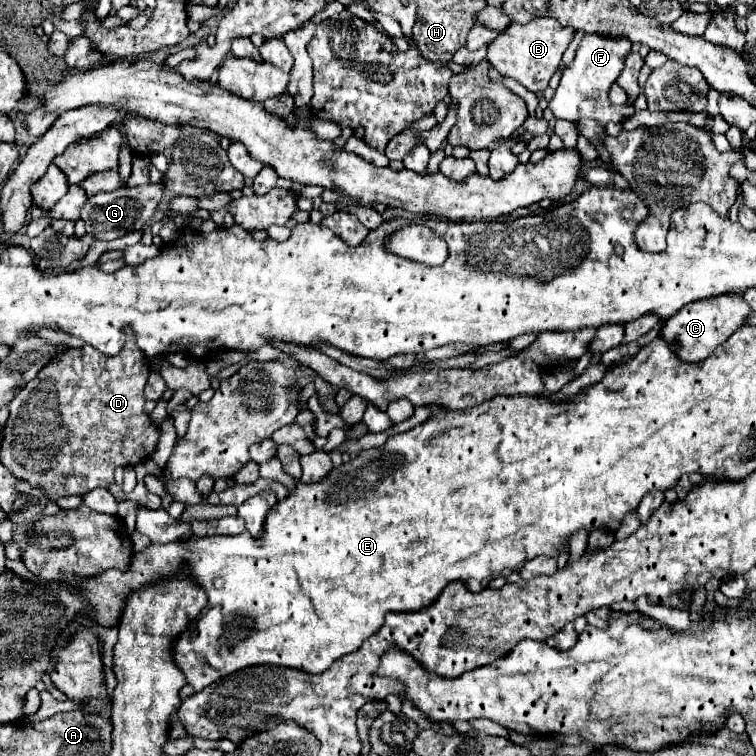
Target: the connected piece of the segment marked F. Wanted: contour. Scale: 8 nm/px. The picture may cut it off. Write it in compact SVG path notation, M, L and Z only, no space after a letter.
M597 33L585 35L573 63L563 71L559 87L555 89L555 97L549 103L549 109L553 111L555 119L565 119L575 123L581 117L589 117L601 125L607 125L609 121L623 123L625 119L633 117L635 113L633 107L615 107L607 99L609 87L619 77L621 65L625 61L625 53L629 51L631 51L631 41L627 37L611 37Z

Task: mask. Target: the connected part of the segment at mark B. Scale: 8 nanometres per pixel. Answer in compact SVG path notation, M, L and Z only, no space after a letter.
M549 17L533 19L529 25L513 23L507 31L499 33L499 37L493 43L489 43L487 61L503 77L511 77L511 79L519 81L525 89L539 93L547 87L553 73L559 69L561 57L563 57L565 49L569 47L569 43L573 41L573 35L575 35L573 29L559 25L557 21L553 21Z

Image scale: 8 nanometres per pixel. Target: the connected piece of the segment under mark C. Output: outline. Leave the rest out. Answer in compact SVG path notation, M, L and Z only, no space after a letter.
M711 297L705 301L695 301L685 305L685 309L679 309L661 329L661 337L675 349L677 357L681 361L703 361L713 353L713 349L727 341L727 337L737 331L745 315L749 315L749 305L743 301L743 297Z

